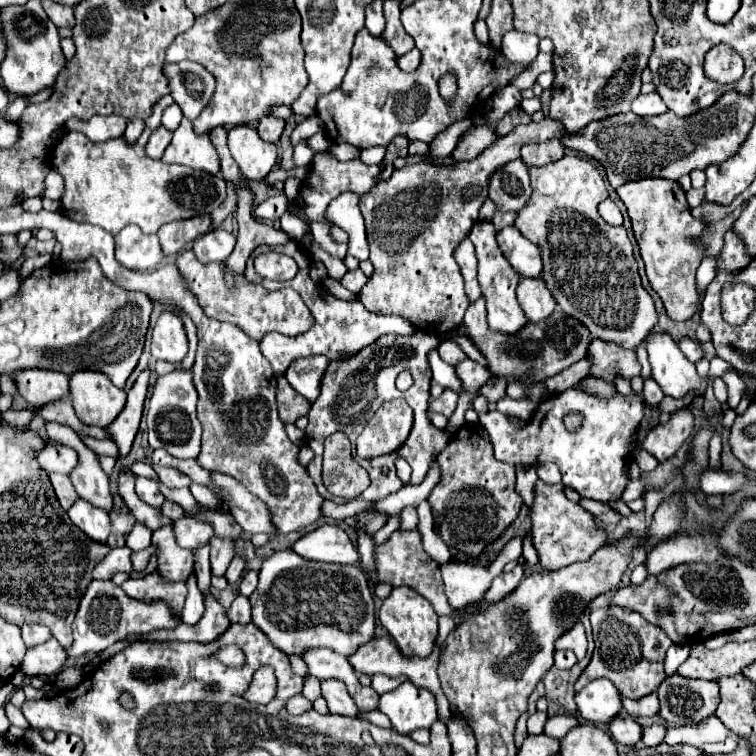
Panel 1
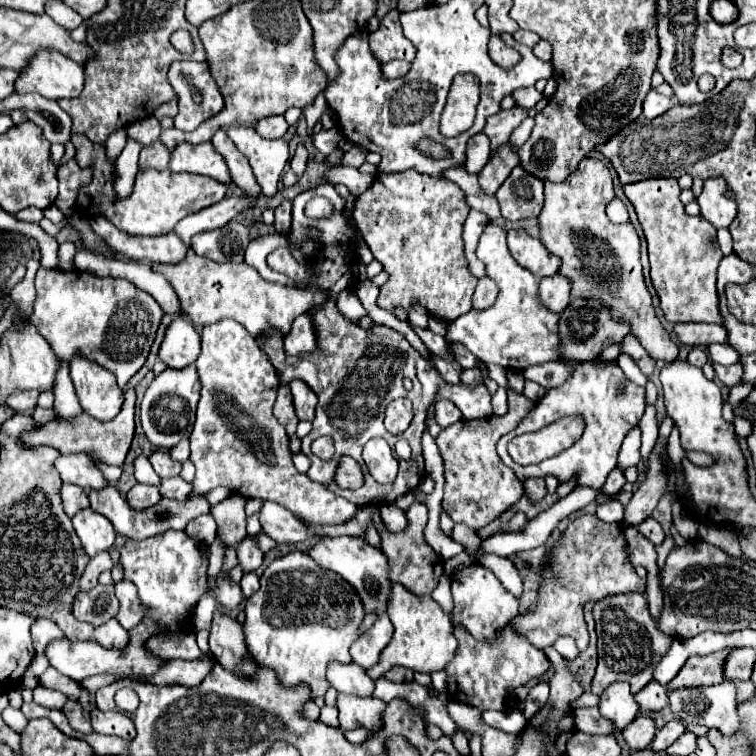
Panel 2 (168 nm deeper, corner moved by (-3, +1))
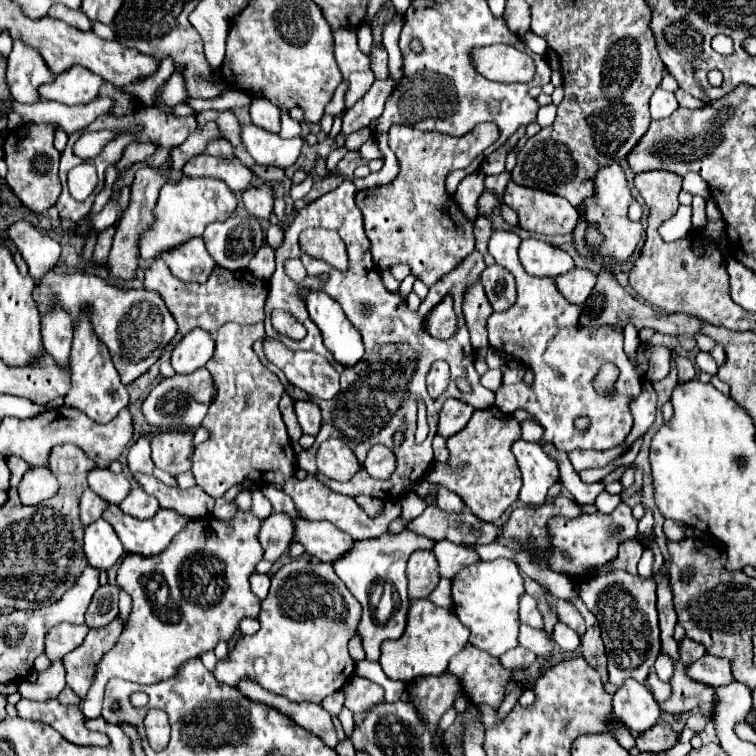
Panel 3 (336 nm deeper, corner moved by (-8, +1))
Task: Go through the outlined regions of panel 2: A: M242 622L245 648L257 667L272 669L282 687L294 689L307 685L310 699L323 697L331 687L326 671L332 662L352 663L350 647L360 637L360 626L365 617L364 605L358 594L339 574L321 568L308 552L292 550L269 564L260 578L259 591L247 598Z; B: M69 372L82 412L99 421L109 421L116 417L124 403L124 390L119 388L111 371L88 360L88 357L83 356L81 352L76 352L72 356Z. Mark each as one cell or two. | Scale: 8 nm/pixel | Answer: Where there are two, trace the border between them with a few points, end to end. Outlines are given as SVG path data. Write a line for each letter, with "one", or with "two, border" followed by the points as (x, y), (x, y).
A: one
B: one

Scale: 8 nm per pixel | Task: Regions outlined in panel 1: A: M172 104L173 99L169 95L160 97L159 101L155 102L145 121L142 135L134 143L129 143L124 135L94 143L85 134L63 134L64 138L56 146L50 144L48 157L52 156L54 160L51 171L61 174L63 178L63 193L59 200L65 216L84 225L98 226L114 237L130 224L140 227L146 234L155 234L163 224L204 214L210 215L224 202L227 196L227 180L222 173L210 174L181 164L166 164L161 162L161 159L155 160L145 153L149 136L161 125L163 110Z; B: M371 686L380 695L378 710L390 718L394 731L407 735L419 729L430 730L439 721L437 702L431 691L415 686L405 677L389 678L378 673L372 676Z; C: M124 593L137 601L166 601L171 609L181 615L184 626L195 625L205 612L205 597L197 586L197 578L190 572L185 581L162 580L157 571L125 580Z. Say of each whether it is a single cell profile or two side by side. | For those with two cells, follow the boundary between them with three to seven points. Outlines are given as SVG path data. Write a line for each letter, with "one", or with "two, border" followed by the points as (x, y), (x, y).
A: one
B: two, border (405, 681), (392, 689), (380, 695)
C: two, border (185, 580), (187, 593), (181, 614)

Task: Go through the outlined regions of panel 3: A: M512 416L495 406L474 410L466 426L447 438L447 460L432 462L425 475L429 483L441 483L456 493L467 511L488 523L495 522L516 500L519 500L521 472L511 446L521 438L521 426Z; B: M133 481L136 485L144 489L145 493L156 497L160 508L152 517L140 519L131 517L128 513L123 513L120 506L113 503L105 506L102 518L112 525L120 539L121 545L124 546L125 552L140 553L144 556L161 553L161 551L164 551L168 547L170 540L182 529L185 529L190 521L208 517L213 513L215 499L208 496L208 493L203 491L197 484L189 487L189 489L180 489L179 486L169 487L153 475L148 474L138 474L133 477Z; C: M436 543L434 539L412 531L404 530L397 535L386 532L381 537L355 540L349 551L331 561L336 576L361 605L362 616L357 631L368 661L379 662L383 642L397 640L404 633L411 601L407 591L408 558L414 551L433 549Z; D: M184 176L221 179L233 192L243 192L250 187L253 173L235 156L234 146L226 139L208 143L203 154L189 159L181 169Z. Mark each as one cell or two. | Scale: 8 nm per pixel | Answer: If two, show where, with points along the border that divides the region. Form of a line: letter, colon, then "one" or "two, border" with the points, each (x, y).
A: one
B: two, border (160, 508), (171, 508), (192, 519)
C: one
D: two, border (203, 154), (207, 153), (226, 158), (235, 157)

